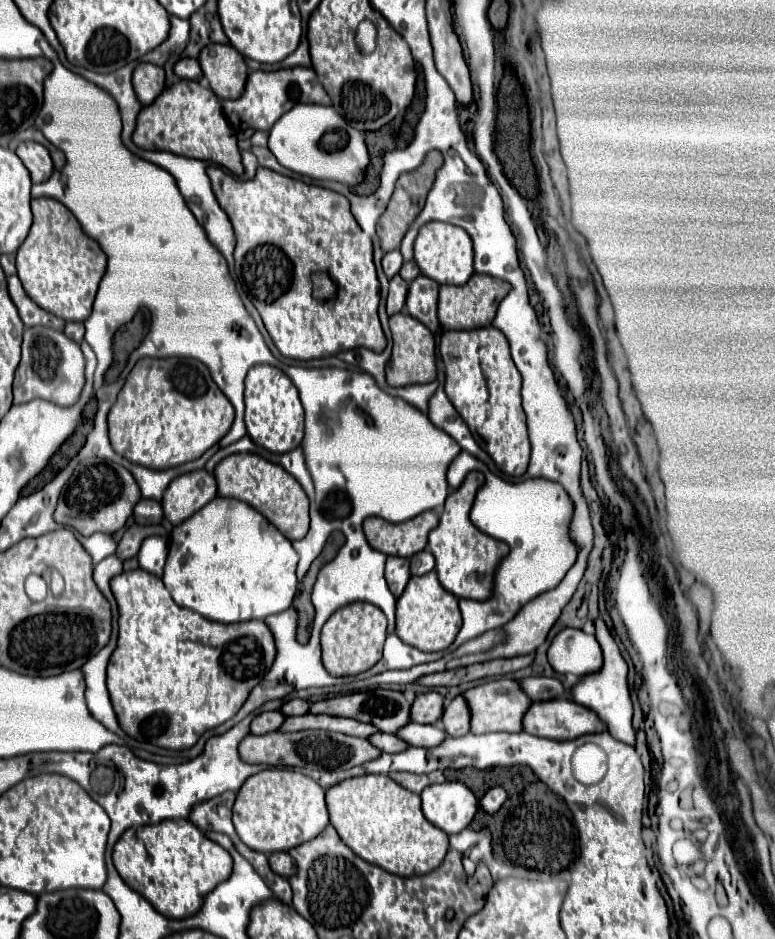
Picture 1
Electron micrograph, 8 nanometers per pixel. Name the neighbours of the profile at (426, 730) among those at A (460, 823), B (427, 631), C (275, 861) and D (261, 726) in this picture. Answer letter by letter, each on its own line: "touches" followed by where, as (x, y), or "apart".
A: apart
B: apart
C: apart
D: apart

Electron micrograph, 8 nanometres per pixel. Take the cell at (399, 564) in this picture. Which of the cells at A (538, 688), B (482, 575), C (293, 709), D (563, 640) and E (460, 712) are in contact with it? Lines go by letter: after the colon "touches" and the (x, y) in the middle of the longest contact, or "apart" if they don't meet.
A: apart
B: apart
C: apart
D: apart
E: apart

